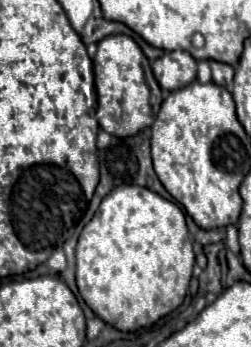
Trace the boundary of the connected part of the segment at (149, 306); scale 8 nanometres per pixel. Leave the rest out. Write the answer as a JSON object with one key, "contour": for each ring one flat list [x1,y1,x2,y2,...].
{"contour":[[136,184,112,188,76,244,76,284,84,302,118,330,136,330,178,308,192,278,194,252,184,212]]}

